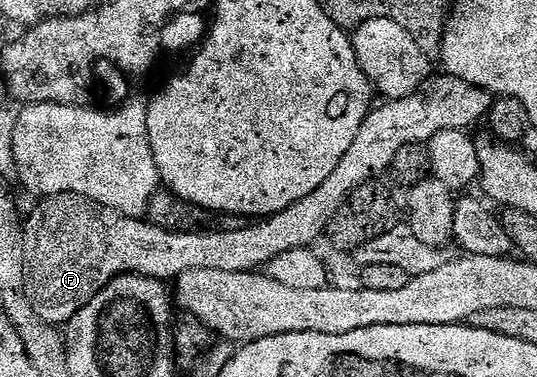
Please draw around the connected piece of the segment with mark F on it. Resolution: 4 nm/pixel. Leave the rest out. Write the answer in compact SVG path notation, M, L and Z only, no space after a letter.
M447 72L441 73L441 78L436 76L429 77L428 81L420 87L419 90L409 96L409 98L393 98L385 101L385 106L377 105L375 109L369 113L368 119L362 124L362 128L358 132L358 136L354 136L354 144L350 144L350 148L346 148L346 156L342 156L342 160L338 160L338 168L334 168L334 172L330 172L330 176L326 176L326 180L322 180L322 184L318 184L318 188L314 188L314 192L310 192L310 196L302 196L302 200L298 200L298 204L290 204L290 208L286 208L277 214L270 214L266 218L253 221L251 224L244 224L248 226L240 226L237 230L223 230L217 228L214 230L195 230L189 234L175 234L174 232L166 232L162 228L152 226L144 218L131 218L122 212L118 212L112 206L106 205L105 202L94 200L85 194L75 194L74 192L66 192L65 194L50 194L39 199L40 202L32 210L32 215L27 215L24 222L24 265L26 267L26 286L30 291L30 297L34 308L38 312L38 316L42 316L42 320L51 322L53 324L67 324L71 322L72 317L83 308L92 297L97 294L102 288L106 288L106 284L113 282L118 276L123 274L141 274L147 278L158 278L161 280L175 280L180 277L182 272L190 272L194 268L214 268L218 272L242 272L247 274L255 271L257 268L267 267L270 260L274 260L274 256L282 256L282 252L290 252L291 250L303 250L305 248L315 247L316 241L325 233L329 233L334 216L338 212L338 208L342 208L342 204L346 204L349 196L362 184L379 179L380 174L391 167L394 156L398 153L398 148L406 148L406 144L411 142L428 143L434 136L438 136L438 132L443 130L467 130L473 129L472 125L476 121L487 119L488 109L492 107L493 95L489 91L484 90L481 86L470 84L461 78L455 78L452 74Z

